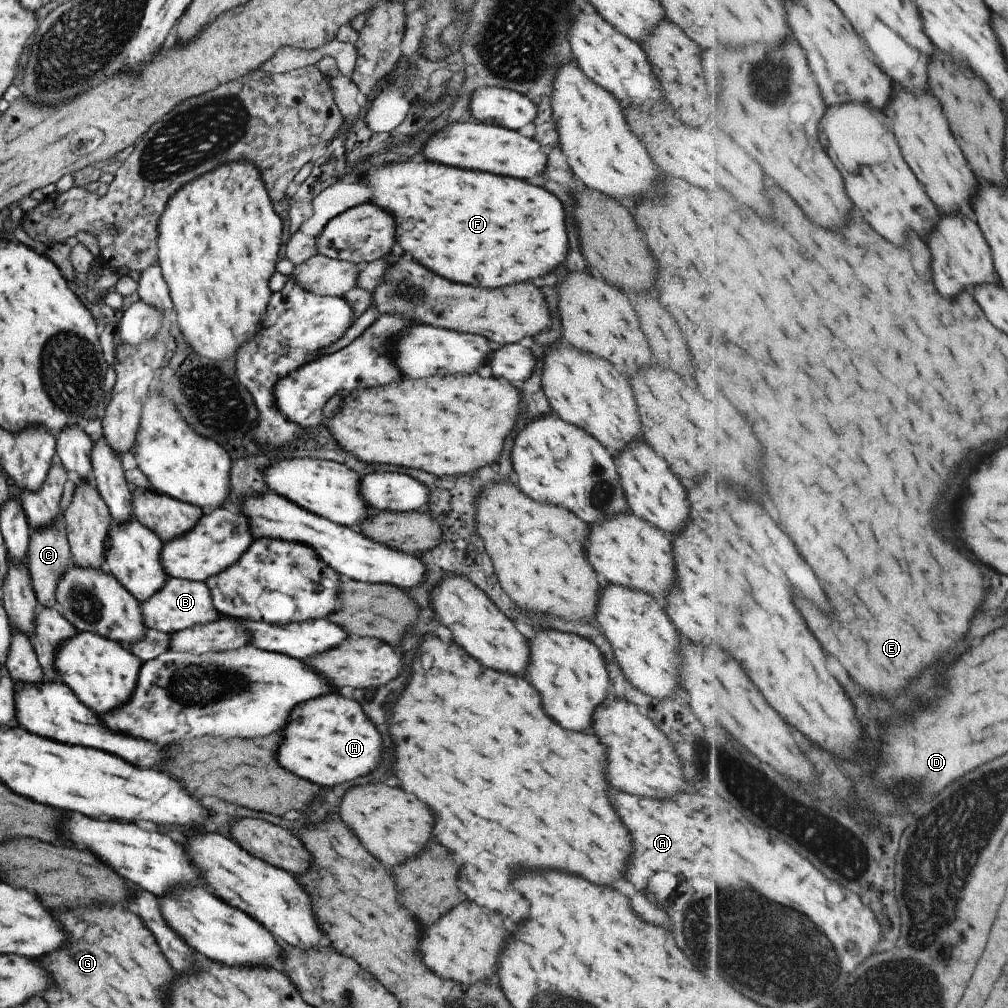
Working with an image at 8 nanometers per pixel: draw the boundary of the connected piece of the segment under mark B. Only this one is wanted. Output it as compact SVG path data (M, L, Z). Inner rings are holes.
M169 577L166 584L150 600L140 603L142 618L147 628L172 634L206 622L214 622L220 613L212 604L209 586L202 581L191 581Z

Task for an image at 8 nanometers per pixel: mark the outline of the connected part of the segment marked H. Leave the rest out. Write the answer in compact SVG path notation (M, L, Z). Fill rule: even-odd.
M328 694L296 706L290 718L288 742L284 730L284 742L278 750L278 762L298 778L309 780L320 787L332 788L366 776L380 766L384 754L382 736L366 718L358 702L342 698L340 694Z

